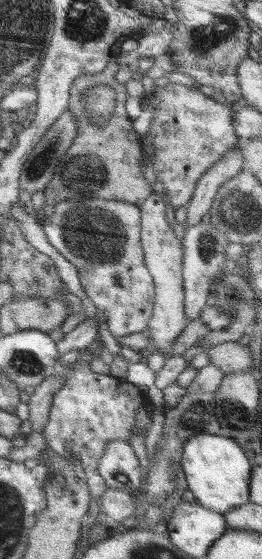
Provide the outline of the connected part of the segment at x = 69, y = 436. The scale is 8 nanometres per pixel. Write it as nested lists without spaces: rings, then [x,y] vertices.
[[[56,359],[55,377],[64,376],[64,385],[54,393],[48,423],[42,436],[49,448],[68,461],[76,457],[87,477],[87,485],[92,498],[101,497],[109,488],[98,473],[100,457],[108,442],[122,439],[128,442],[132,437],[132,429],[136,423],[136,413],[140,407],[149,404],[138,386],[125,378],[117,378],[110,374],[97,374],[90,369],[90,364],[74,363],[64,365]]]

